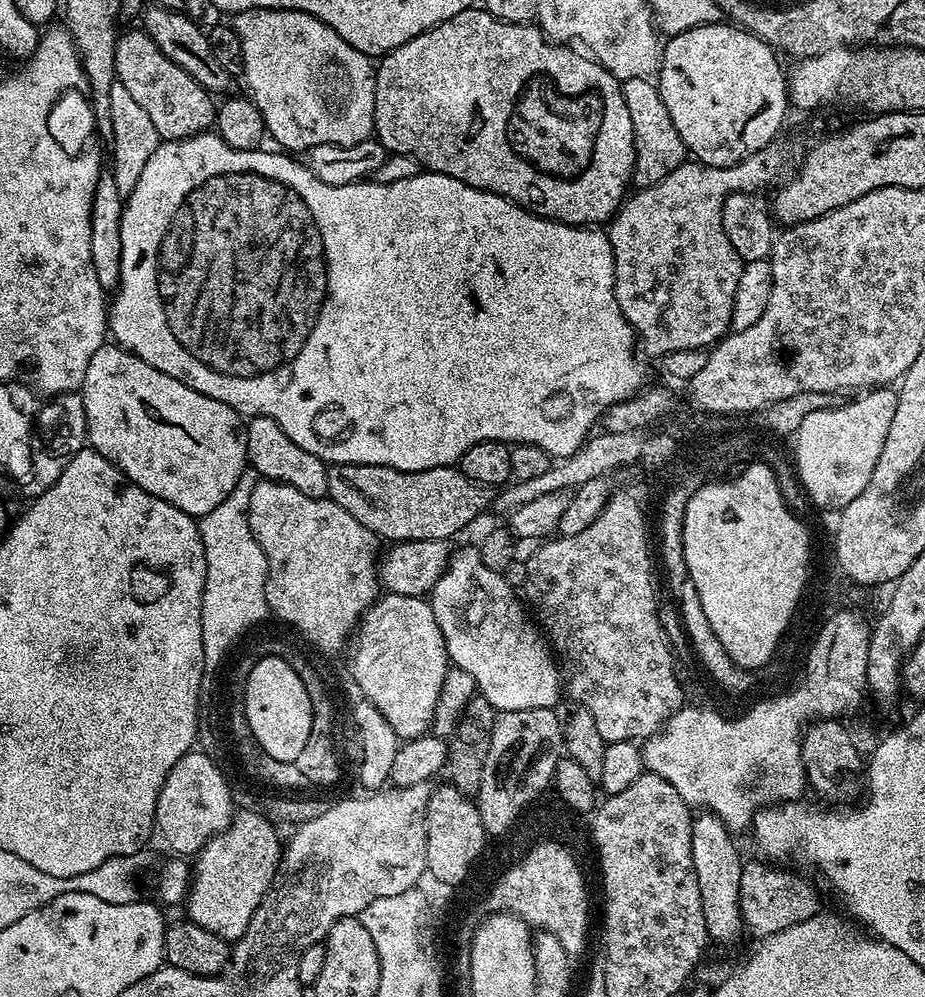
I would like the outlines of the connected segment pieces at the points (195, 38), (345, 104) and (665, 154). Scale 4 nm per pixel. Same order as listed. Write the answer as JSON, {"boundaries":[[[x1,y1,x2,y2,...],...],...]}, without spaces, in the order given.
{"boundaries":[[[153,3,151,6,145,7,142,13,143,20,142,29,149,36,150,41,154,42,166,58,174,62,176,66,180,66,205,91,209,94,217,94,216,92,228,94,233,91,233,73,227,72,222,66,222,62,218,62,218,58,214,58,214,54,210,50,207,31,203,27,200,29,196,25,199,23,193,17,175,8,163,8]],[[256,8,253,12,235,13,234,20,247,91,262,114,267,135,273,136,281,149,304,154,314,146,350,146,373,135,376,69,366,53,350,46,330,26,305,12]],[[649,77,630,78,623,81,622,87,626,98,626,110,630,110,630,122,634,126,636,164,632,170,632,184,637,189,649,188,685,163,686,149,682,142,682,134,678,134,674,127,670,110,666,110,666,102,662,102,659,87]]]}

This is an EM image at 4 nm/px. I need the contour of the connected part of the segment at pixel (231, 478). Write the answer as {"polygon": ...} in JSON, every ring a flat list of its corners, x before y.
{"polygon":[[105,342,101,348,94,350,94,358,90,358,90,366,86,366,86,378,84,379,84,387,82,389,82,403,84,406,86,440,91,448,98,454,106,457,111,464,116,465,139,488,146,490,150,494,154,494,158,498,162,498,162,502,170,502,170,506,178,506,178,510,182,510,188,516,199,518,210,514,210,510,214,510,214,506,221,504,241,483,240,475,243,474,244,468,246,472,246,465,248,464,248,451,246,450,246,442,244,441,245,425,242,423,240,413,235,412,230,406,218,402,206,394,198,394,198,390,194,390,190,386,178,382,178,378,170,378,170,374,162,374,162,370,150,366,150,362,142,362,142,358,138,358,132,352,121,348,119,344]]}

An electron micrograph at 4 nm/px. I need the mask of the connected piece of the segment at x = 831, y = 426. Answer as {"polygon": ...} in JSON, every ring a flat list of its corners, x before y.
{"polygon":[[881,386,873,389,871,394,857,395,860,397,849,404,841,403,835,408,818,410,802,418,802,426,798,426,794,433,794,441,796,440,794,465,799,481,815,507,817,504,820,508,843,510,850,502,854,502,854,498,858,498,858,494,862,494,862,490,866,490,866,482,870,482,870,474,874,474,874,466,878,466,878,454,882,454,882,446,886,446,890,422,894,422,897,395,895,387]]}

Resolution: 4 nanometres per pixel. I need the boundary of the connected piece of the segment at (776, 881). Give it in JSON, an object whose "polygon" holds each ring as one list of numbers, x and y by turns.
{"polygon":[[756,860,743,863,742,880,739,882,739,906,748,934,752,933,756,935,756,938,772,936,774,933,780,933,783,929,789,929,790,926,812,920,821,913,818,892,806,879,792,872,780,870,778,866,764,864]]}

